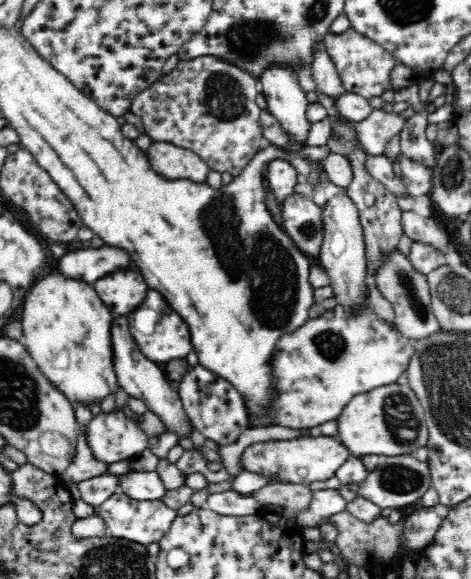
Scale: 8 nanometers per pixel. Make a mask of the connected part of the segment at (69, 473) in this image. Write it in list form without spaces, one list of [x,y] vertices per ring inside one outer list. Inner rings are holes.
[[[81,434],[72,460],[68,462],[68,466],[58,476],[62,477],[63,481],[78,484],[82,480],[102,475],[106,465],[92,457],[92,453],[90,453],[90,449],[88,449],[88,445],[86,445],[86,441]]]

